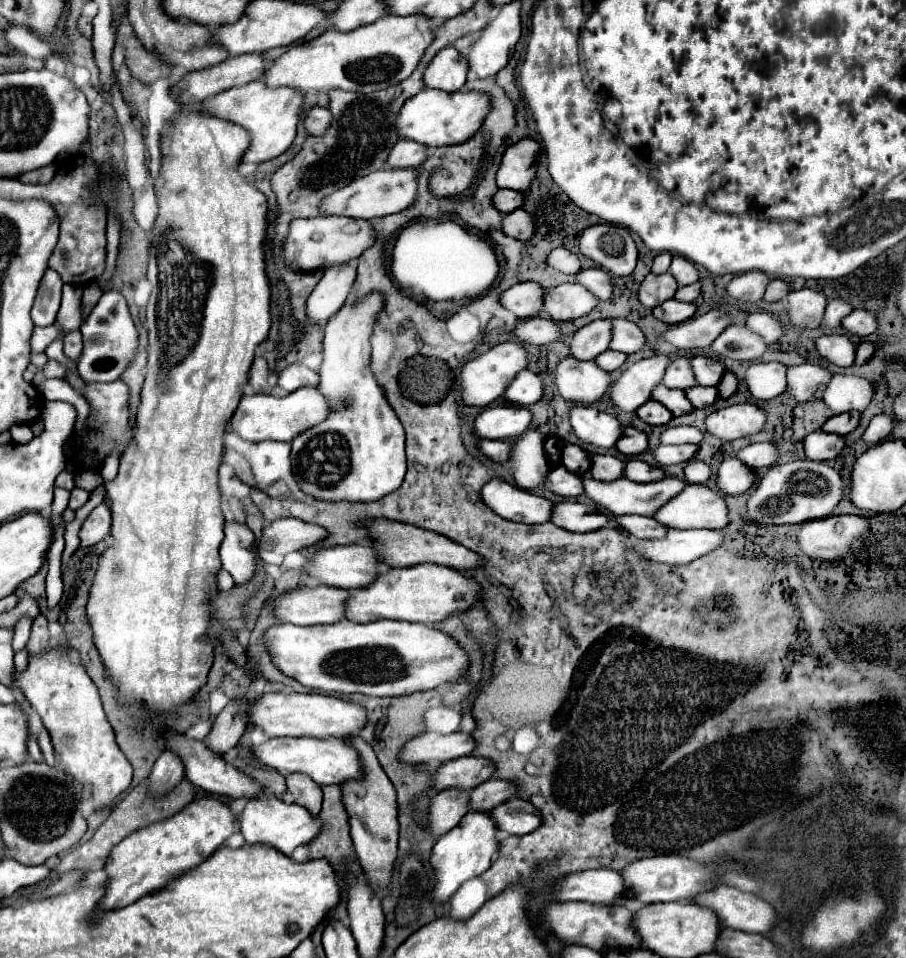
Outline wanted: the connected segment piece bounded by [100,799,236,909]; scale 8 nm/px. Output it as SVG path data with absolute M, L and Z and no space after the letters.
M200 799L186 805L174 817L162 819L156 825L140 829L128 835L120 845L116 845L106 863L108 881L106 881L106 897L102 901L102 909L118 909L130 905L152 893L154 889L162 889L176 875L200 865L208 859L222 843L236 831L236 813L230 811L224 803L216 799Z

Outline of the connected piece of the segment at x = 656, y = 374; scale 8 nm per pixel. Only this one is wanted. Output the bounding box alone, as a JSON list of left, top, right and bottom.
[608,355,668,411]

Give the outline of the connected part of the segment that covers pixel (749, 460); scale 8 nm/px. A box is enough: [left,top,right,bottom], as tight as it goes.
[736,443,778,469]

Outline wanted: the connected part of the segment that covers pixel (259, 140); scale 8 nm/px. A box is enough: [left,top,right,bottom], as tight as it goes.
[200,81,304,163]

